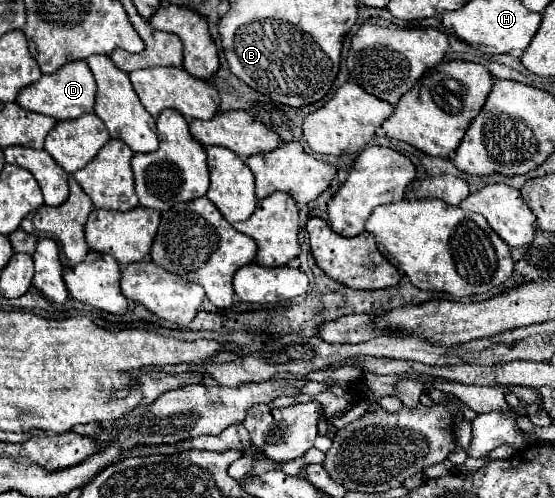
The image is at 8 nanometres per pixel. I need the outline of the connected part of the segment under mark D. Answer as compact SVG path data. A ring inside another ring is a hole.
M70 61L64 67L60 67L56 73L42 75L40 81L24 87L18 93L16 103L28 111L54 117L56 121L64 121L64 119L76 119L84 113L92 113L94 97L96 97L96 81L92 79L92 71L90 71L88 63L86 61Z

